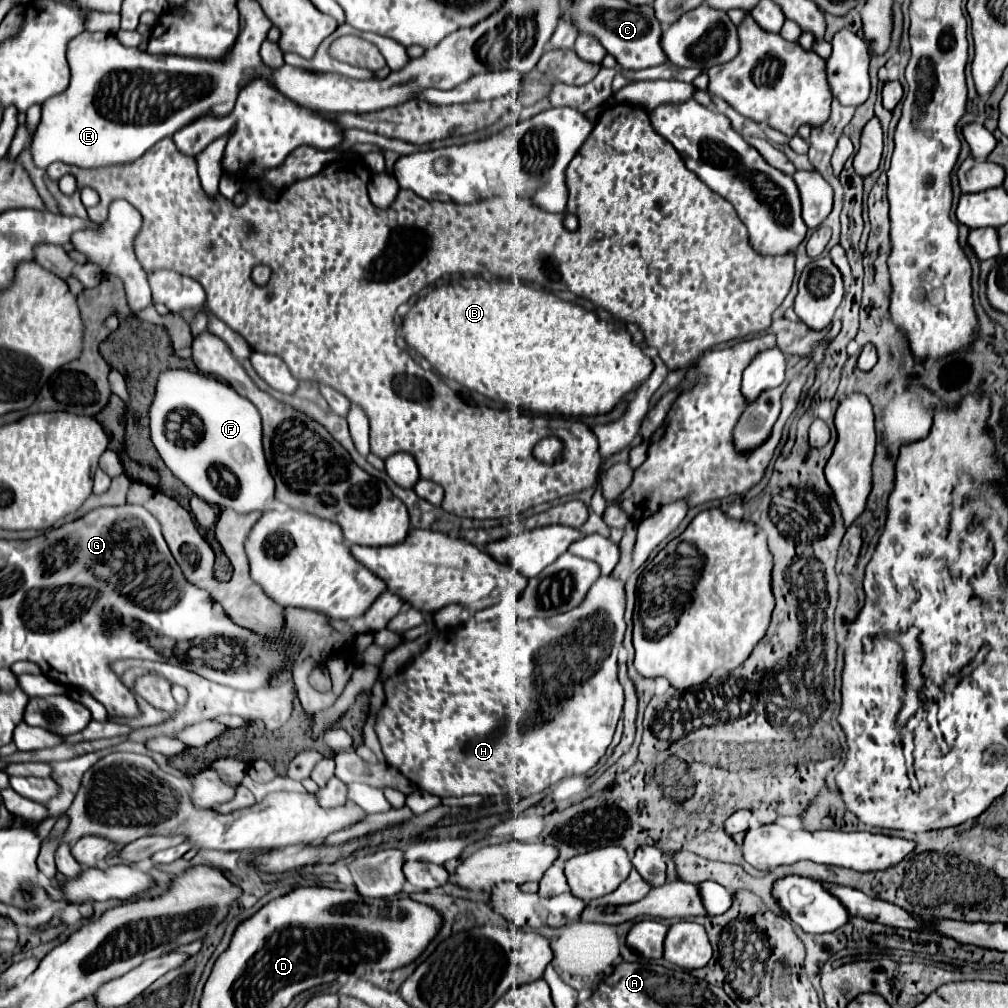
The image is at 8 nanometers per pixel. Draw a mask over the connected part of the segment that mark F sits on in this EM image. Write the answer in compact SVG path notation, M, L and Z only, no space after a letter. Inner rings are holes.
M179 369L179 371L165 371L159 375L157 391L155 391L155 399L151 403L149 415L151 415L151 441L153 441L155 449L159 451L165 465L171 469L171 473L177 479L181 479L197 497L201 497L203 501L207 501L211 505L219 505L221 509L231 507L239 513L267 509L269 501L273 499L275 481L271 479L271 473L267 469L267 461L263 455L263 447L261 447L261 417L259 417L259 411L255 409L255 405L251 405L251 401L247 401L245 397L235 393L235 389L231 389L223 381L217 381L217 379L201 375L201 373L191 373L191 371ZM181 409L195 413L203 421L203 435L193 447L177 445L167 439L167 429L165 429L167 417L169 417L169 413L181 411ZM219 467L229 469L235 475L235 479L229 479L229 483L225 483L225 479L221 479L221 475L217 473Z

